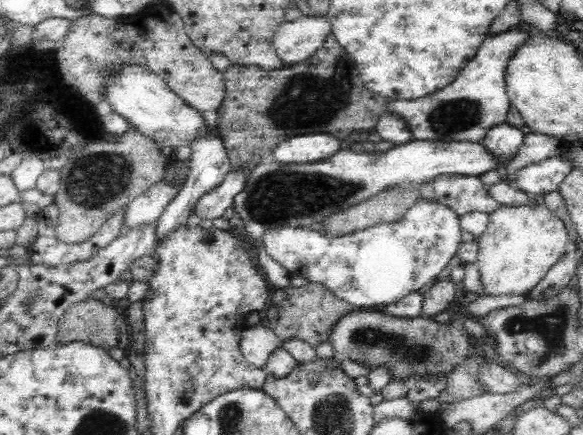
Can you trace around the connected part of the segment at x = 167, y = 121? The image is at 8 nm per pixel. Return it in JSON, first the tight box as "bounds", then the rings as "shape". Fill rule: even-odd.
{"bounds":[102,63,210,147],"shape":[[[120,63],[124,65],[118,71],[118,77],[108,79],[108,89],[102,93],[110,107],[120,113],[128,123],[132,123],[140,135],[152,139],[158,147],[190,147],[196,139],[210,131],[210,125],[204,121],[204,115],[196,113],[188,107],[178,95],[166,85],[166,81],[154,75],[148,67],[136,63]]]}

